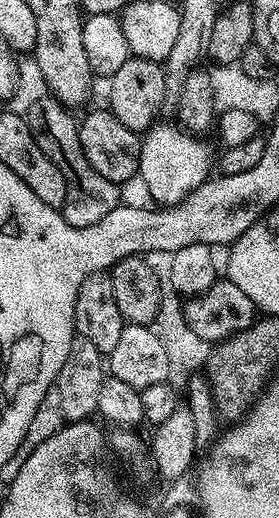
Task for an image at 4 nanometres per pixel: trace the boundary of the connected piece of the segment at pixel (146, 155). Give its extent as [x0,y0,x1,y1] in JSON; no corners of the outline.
[139,130,213,208]

